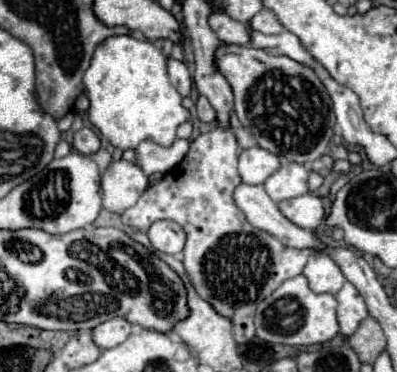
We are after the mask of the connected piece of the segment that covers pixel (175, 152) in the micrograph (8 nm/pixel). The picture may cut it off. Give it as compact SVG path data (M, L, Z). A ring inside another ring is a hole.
M176 139L170 147L156 145L154 141L142 141L136 147L136 163L142 167L146 175L152 173L168 173L186 157L190 149L190 141Z

